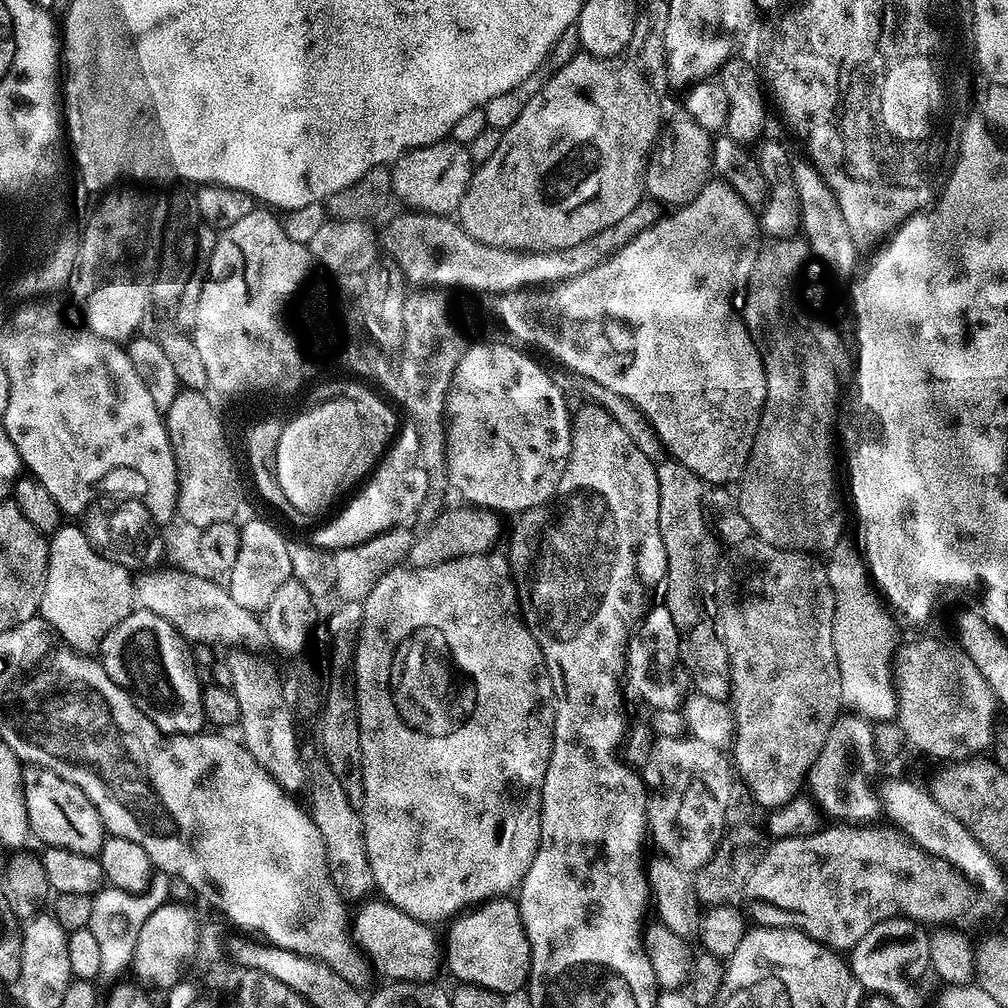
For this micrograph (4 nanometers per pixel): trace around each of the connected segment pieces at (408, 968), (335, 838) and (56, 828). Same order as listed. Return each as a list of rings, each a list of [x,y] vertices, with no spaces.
[[[368,898],[359,905],[360,909],[356,912],[356,917],[350,920],[350,936],[354,941],[355,947],[360,948],[368,955],[368,960],[374,967],[380,968],[380,972],[385,977],[385,981],[431,981],[436,972],[436,956],[438,960],[438,940],[429,925],[420,920],[410,918],[402,910],[398,910],[383,898]]]
[[[316,754],[312,764],[310,760],[310,788],[311,784],[310,815],[314,826],[322,834],[322,842],[326,846],[328,878],[345,901],[351,902],[356,899],[359,901],[373,891],[374,885],[364,849],[364,831],[357,805],[352,804],[350,798],[346,798],[346,790],[342,790],[342,782],[338,782],[338,777],[334,775],[334,770],[330,770],[323,755]]]
[[[28,766],[24,773],[24,798],[28,826],[33,837],[41,840],[41,845],[62,850],[74,850],[74,854],[99,857],[100,847],[106,839],[104,823],[95,806],[66,778],[54,774],[48,768]]]

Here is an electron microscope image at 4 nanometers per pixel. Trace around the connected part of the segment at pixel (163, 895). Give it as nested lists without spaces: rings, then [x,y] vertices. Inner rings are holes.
[[[157,871],[143,892],[127,892],[111,886],[101,887],[100,891],[92,896],[92,909],[88,929],[98,941],[102,953],[102,970],[100,976],[116,976],[123,968],[127,969],[134,958],[134,946],[138,946],[138,934],[142,926],[146,926],[146,918],[154,914],[163,904],[169,903],[172,892],[173,877]]]

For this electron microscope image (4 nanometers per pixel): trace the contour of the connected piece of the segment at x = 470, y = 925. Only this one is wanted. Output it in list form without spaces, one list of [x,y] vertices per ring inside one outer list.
[[[515,899],[485,900],[475,910],[455,917],[447,928],[448,941],[445,944],[443,941],[442,956],[448,959],[448,972],[456,982],[476,984],[501,994],[527,985],[532,955],[526,930],[522,926],[520,906]]]

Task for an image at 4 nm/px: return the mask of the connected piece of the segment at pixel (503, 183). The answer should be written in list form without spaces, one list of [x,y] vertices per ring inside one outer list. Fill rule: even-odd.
[[[577,54],[562,66],[562,70],[553,72],[547,82],[526,102],[526,110],[518,114],[514,126],[503,129],[498,150],[494,155],[486,158],[484,164],[473,171],[472,180],[468,183],[466,194],[462,198],[458,209],[458,223],[478,242],[498,246],[499,248],[513,248],[516,252],[549,252],[566,246],[578,246],[582,238],[590,238],[590,234],[598,234],[598,230],[606,230],[606,226],[614,226],[618,218],[626,218],[634,206],[642,198],[644,192],[644,170],[648,166],[648,156],[652,152],[656,138],[660,134],[662,119],[660,120],[660,96],[652,89],[652,80],[645,73],[639,72],[630,63],[620,58],[607,56],[590,56]]]

